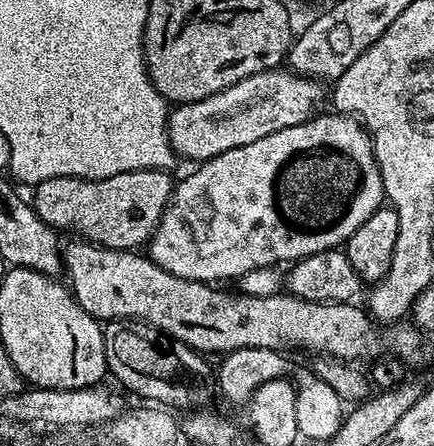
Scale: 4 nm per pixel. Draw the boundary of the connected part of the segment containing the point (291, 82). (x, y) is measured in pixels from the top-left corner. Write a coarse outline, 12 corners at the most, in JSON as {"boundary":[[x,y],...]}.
{"boundary":[[260,72],[174,107],[178,157],[227,150],[313,119],[322,81]]}

